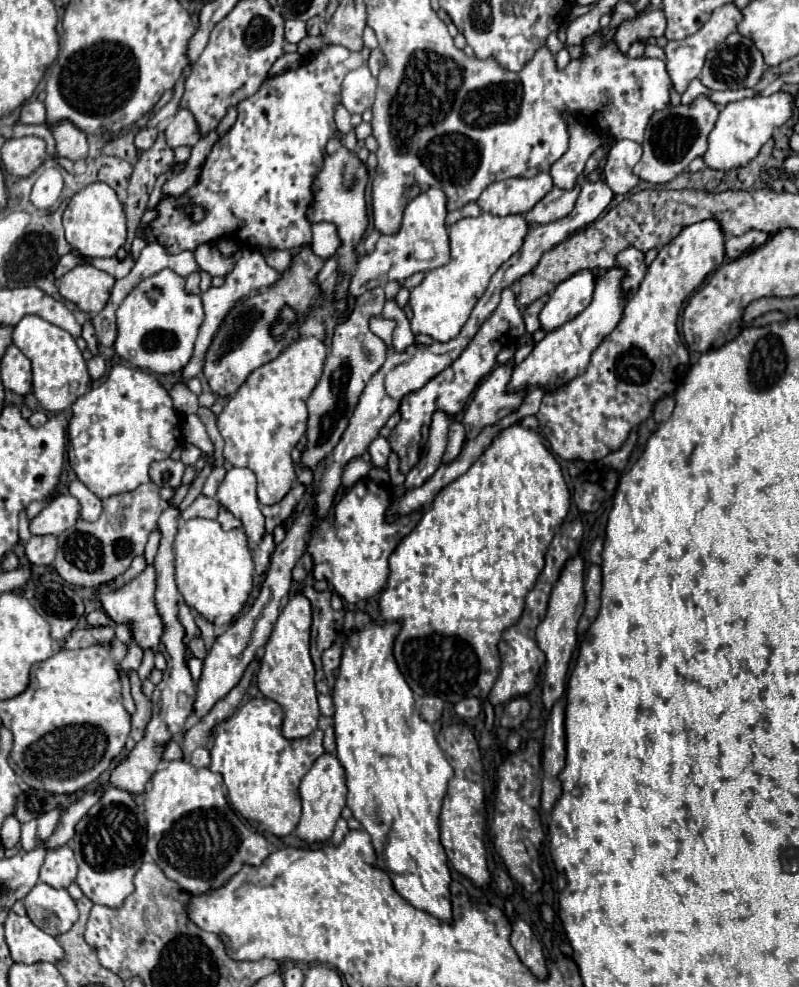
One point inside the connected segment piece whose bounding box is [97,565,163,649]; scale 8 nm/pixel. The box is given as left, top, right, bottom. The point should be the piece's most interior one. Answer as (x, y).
(134, 603)

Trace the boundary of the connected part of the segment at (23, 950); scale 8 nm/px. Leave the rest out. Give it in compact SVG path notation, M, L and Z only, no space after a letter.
M13 911L5 921L5 941L13 961L17 963L57 963L63 957L63 947L55 941L55 937L41 931L27 915L19 917Z

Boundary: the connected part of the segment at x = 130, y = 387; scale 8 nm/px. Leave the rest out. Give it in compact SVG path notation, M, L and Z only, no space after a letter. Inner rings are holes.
M121 363L113 365L109 377L101 385L79 397L71 411L73 417L67 427L69 463L77 479L99 499L127 493L151 481L151 463L167 459L183 439L183 419L157 375Z

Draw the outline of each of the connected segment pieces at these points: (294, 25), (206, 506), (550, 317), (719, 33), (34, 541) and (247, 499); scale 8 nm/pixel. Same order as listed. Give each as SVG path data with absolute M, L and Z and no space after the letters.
M293 19L293 21L285 23L285 39L289 43L299 43L305 35L307 35L307 23L305 21Z
M199 495L183 513L181 517L187 521L187 519L193 519L193 517L205 517L205 519L217 519L217 509L219 509L219 503L217 499L211 499L211 497L205 497L205 495Z
M581 269L579 273L561 281L539 315L541 327L545 331L553 331L569 319L577 317L591 303L593 289L595 273L591 269Z
M727 3L727 5L721 5L719 9L713 11L711 19L691 37L685 37L681 41L669 41L667 47L665 47L665 53L667 53L667 73L675 85L675 89L679 93L683 93L689 85L691 79L699 77L701 69L703 69L703 61L705 61L705 55L715 47L719 45L721 41L727 39L729 33L733 33L737 29L737 23L739 23L739 17L743 17L741 9L735 5L735 3Z
M43 535L43 537L31 537L25 543L25 555L33 565L51 565L57 551L57 537Z
M231 467L217 491L219 503L241 519L249 537L249 549L255 549L265 535L261 503L257 499L257 479L249 469Z

